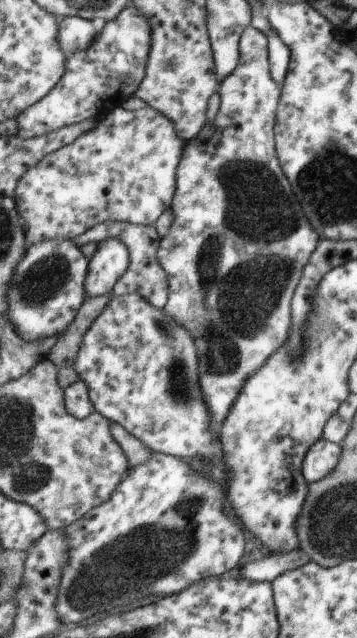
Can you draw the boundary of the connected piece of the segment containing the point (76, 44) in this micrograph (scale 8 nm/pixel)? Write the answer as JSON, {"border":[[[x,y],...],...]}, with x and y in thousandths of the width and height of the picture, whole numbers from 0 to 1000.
{"border":[[[224,25],[165,28],[157,63],[168,78],[188,88],[246,75],[269,55],[255,30],[232,30]]]}

